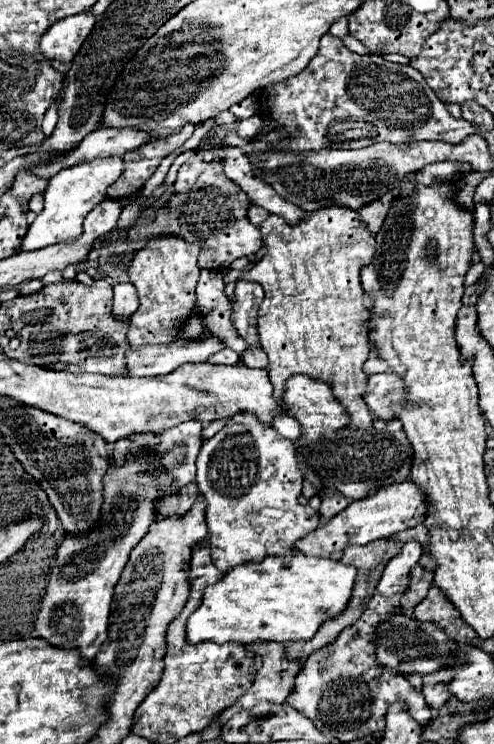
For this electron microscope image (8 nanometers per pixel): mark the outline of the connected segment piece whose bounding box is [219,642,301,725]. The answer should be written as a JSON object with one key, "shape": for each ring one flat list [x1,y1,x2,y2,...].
{"shape":[[255,642,245,648,252,651,253,646,254,650,263,657,263,665,257,671,255,681,249,687,249,691,233,707,227,707,219,715,219,725,225,725,225,721,229,721,229,717,233,717,235,713,239,713,243,709,253,709,253,705,261,703,261,701,281,705,293,689,293,681,301,669,301,665,285,659,285,643]]}

